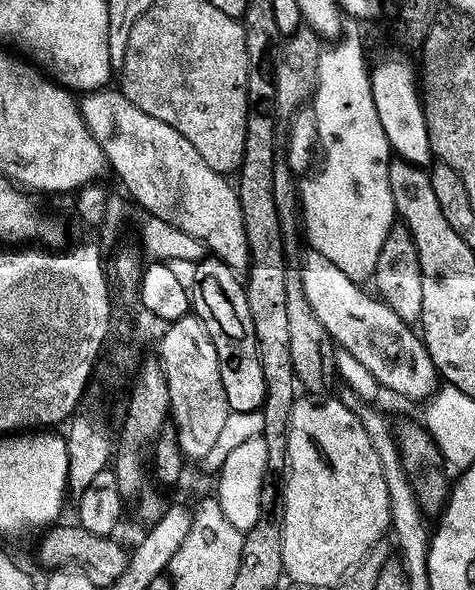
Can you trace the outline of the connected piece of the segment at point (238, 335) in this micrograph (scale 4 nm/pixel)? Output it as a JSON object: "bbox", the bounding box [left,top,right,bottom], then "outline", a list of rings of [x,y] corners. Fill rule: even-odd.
{"bbox":[190,256,266,411],"outline":[[[205,256],[196,263],[197,272],[190,291],[191,309],[202,320],[214,348],[218,352],[218,368],[222,372],[222,388],[226,388],[229,411],[260,410],[266,396],[266,380],[259,362],[258,340],[254,321],[247,304],[245,283],[237,271],[230,269],[221,258]]]}

